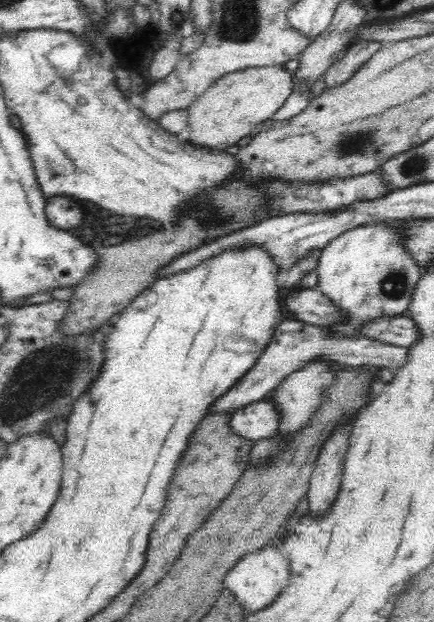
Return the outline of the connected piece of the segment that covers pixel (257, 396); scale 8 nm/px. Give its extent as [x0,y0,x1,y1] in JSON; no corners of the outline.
[208,320,408,414]

